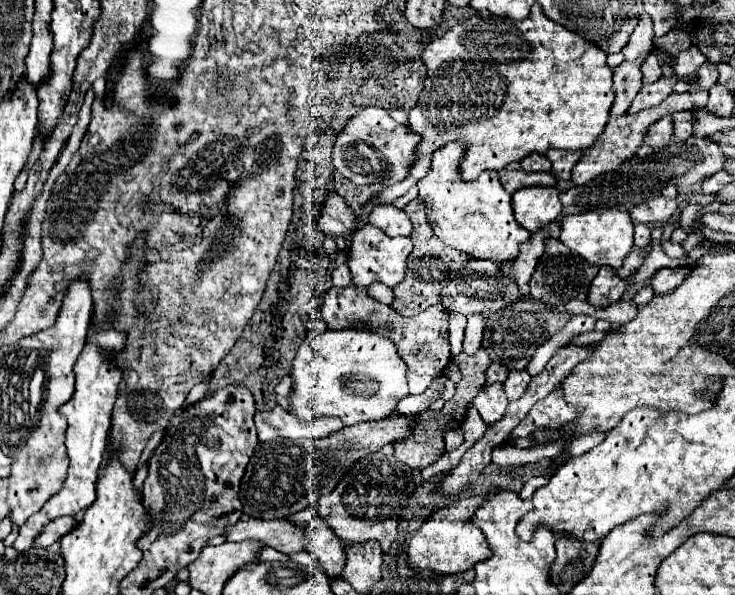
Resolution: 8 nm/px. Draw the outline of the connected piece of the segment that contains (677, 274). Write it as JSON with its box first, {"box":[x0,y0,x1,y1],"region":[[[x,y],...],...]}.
{"box":[651,267,689,293],"region":[[[665,267],[665,269],[659,269],[651,277],[651,285],[653,285],[655,293],[667,293],[667,291],[673,291],[675,287],[679,287],[685,281],[685,277],[689,277],[689,267],[677,267],[677,269]]]}

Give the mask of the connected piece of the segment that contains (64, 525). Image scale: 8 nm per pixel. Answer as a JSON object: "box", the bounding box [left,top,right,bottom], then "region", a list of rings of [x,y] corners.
{"box":[35,517,75,547],"region":[[[63,517],[63,519],[57,519],[57,521],[49,521],[49,525],[45,525],[45,529],[41,533],[37,533],[35,545],[49,547],[51,543],[59,541],[67,531],[71,531],[73,523],[75,523],[73,517]]]}

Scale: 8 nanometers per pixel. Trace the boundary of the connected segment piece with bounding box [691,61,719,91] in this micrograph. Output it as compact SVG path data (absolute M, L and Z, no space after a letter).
M707 61L707 63L703 63L703 65L701 65L701 69L697 71L697 75L695 75L695 77L691 77L691 81L697 81L703 89L707 89L707 91L709 91L709 89L717 83L717 77L719 77L719 73L717 73L715 63Z

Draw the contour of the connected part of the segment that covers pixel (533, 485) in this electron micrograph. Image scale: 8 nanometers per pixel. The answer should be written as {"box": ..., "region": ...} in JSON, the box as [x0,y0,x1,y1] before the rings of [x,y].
{"box":[519,475,549,500],"region":[[[544,475],[531,477],[524,483],[519,493],[519,497],[523,500],[531,499],[533,493],[537,489],[543,487],[543,485],[546,485],[548,481],[549,481],[549,478],[546,478],[546,476]]]}

